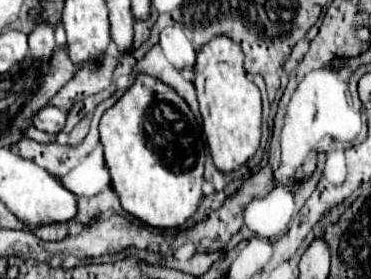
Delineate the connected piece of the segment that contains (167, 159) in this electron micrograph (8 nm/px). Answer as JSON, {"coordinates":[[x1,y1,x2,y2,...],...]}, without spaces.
{"coordinates":[[137,74,135,82,125,90,125,94,103,112,99,132,105,150,105,164,123,210,155,228,179,228,195,214,199,198,203,196,201,184,205,142,191,108,185,104,185,100,181,100,181,96,177,96,177,92,173,92,173,88,161,84,161,80,155,76]]}

